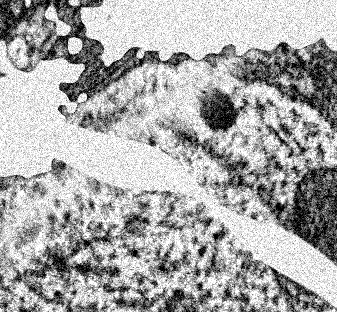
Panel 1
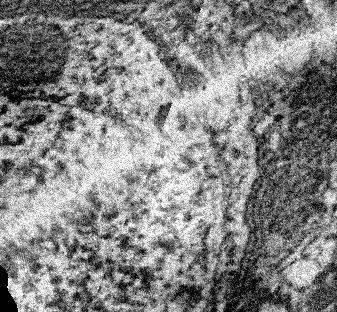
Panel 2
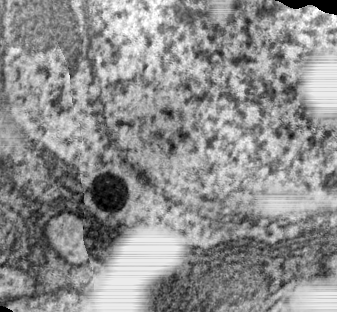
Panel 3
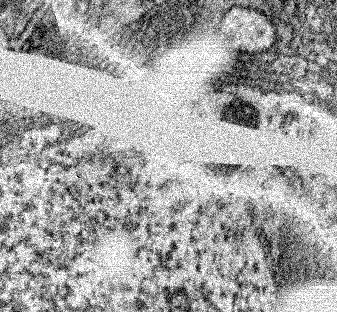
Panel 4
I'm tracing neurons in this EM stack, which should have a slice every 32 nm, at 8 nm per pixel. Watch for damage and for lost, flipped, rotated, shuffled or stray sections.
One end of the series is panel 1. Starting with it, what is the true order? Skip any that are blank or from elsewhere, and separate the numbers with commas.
1, 4, 3, 2

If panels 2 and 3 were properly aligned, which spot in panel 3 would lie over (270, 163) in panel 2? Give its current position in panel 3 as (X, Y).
(197, 259)

